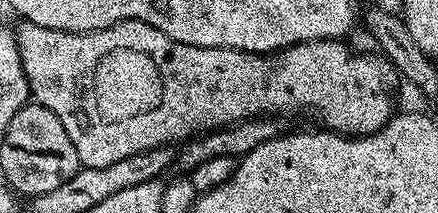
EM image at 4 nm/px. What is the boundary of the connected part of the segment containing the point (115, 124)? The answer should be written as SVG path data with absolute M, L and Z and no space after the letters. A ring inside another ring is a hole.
M126 19L123 23L105 27L103 31L83 31L81 33L57 31L25 21L19 22L19 24L19 27L16 27L18 49L33 102L44 105L44 109L52 109L52 113L56 113L56 117L60 117L60 125L64 125L64 129L68 129L68 137L72 137L72 145L76 145L78 161L83 168L113 165L130 154L166 144L174 145L195 133L209 133L217 128L238 123L241 119L266 117L271 113L278 117L283 117L282 115L311 115L318 122L315 124L327 131L336 131L340 135L370 135L381 129L396 111L394 94L398 91L398 83L400 84L398 70L392 66L389 59L381 54L357 55L352 48L345 47L345 42L342 39L317 39L307 43L293 43L291 47L285 47L283 51L274 54L256 55L253 51L233 51L219 47L184 45L180 41L160 33L160 29L139 19Z

